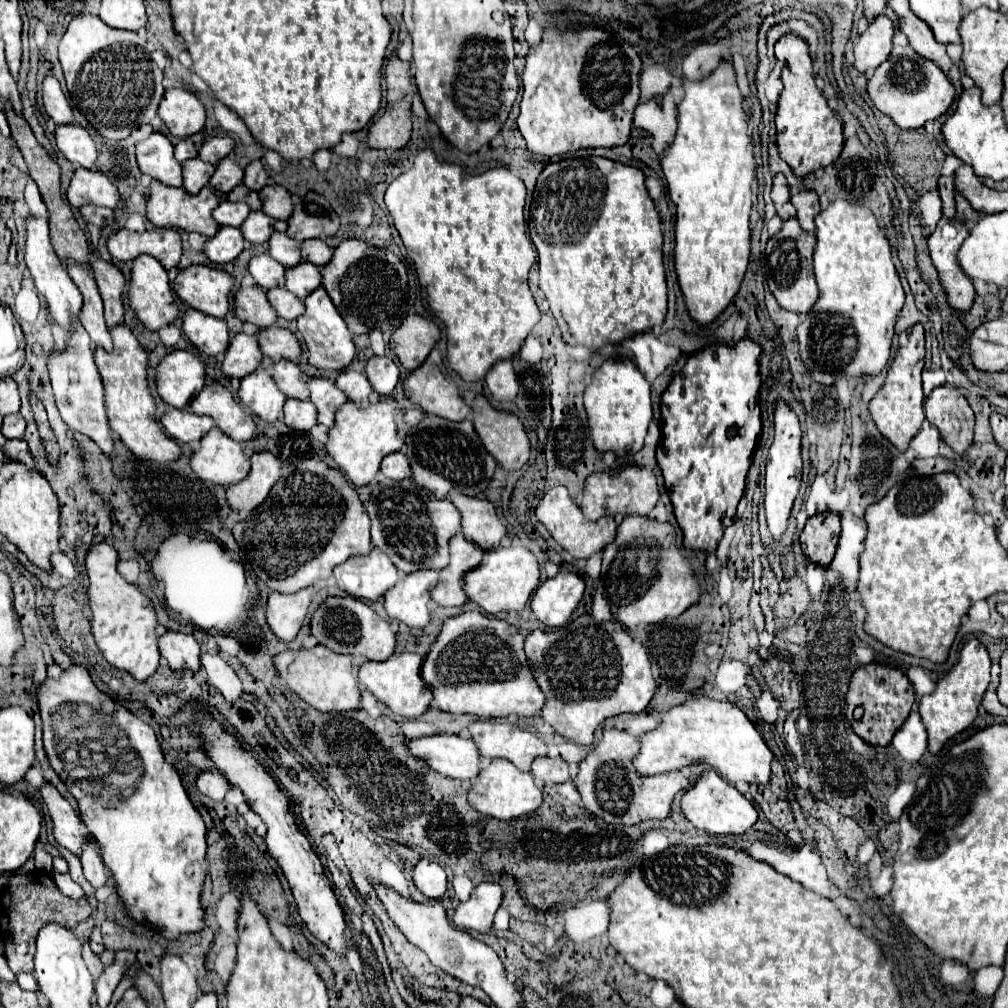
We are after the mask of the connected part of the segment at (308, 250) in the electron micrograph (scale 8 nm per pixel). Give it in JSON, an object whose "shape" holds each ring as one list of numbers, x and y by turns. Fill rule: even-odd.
{"shape":[[314,238,314,240,304,240,304,242,300,244,300,248,302,248,302,260,304,260,304,262,312,262,312,264,316,264,316,266,328,264,330,258,332,258,332,252,334,252,324,240,318,240,318,238]]}

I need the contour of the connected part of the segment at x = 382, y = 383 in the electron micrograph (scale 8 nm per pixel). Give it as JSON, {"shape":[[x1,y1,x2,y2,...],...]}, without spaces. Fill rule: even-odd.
{"shape":[[374,356,366,364,366,376,372,384,372,390,386,396,390,394,400,378,400,370,388,356]]}

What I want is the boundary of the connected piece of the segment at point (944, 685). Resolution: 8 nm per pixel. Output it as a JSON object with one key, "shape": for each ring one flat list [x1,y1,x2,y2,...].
{"shape":[[970,640,962,648,958,664,936,684,934,694,920,698,920,704,918,704,922,724,928,732,928,750,932,754,938,754,952,736,964,732,974,722,980,700,988,684,990,684,990,658,988,658,986,646,978,640]]}

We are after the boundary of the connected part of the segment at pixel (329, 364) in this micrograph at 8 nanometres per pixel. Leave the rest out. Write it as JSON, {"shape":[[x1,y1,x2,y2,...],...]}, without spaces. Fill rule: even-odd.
{"shape":[[320,286,312,294,308,294,304,298,304,308,306,308,304,314,296,318,296,324,298,324,298,332,304,338,304,346,308,348,306,350,308,364,318,370,344,370,356,354,354,342,352,342,352,332,346,328,344,318,340,316,336,306,332,304,326,290]]}

